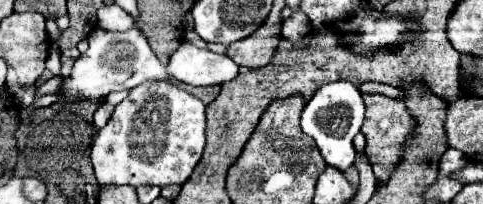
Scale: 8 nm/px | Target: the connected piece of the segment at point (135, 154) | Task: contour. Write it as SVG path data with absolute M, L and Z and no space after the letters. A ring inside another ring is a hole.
M143 82L117 104L109 124L99 130L91 160L101 186L183 184L205 148L205 104L171 82Z

